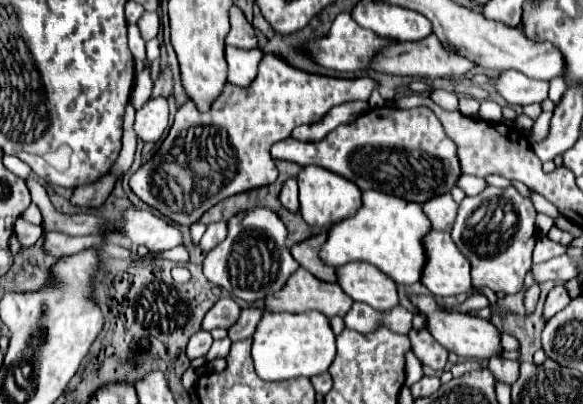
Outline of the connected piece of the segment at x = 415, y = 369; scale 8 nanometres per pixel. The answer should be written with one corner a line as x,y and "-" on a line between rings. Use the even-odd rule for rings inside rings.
412,351
405,354
406,358
406,374
404,385
411,387
419,381
423,376
422,365

